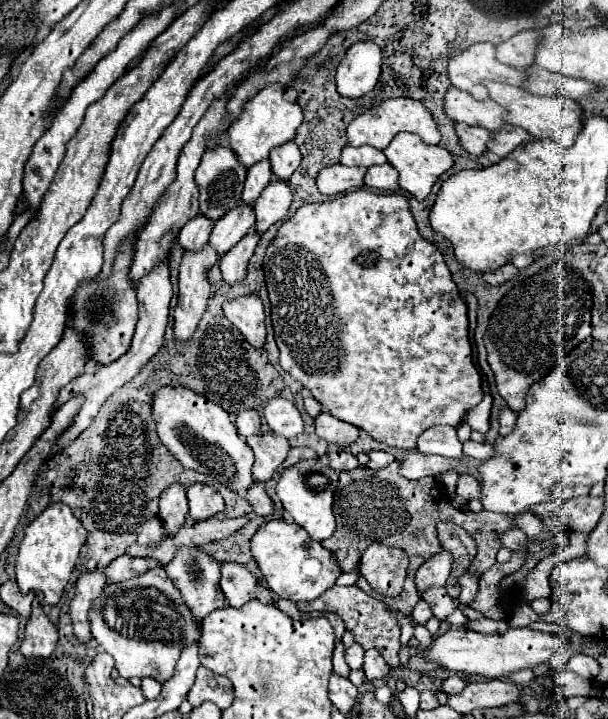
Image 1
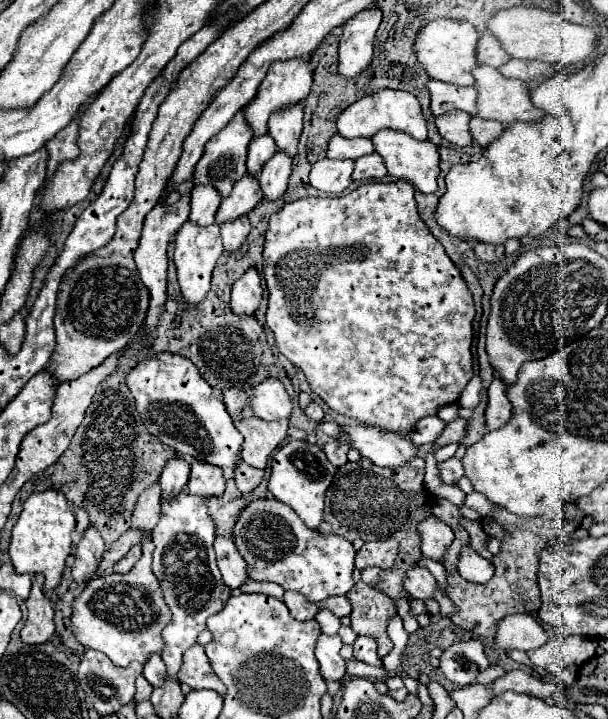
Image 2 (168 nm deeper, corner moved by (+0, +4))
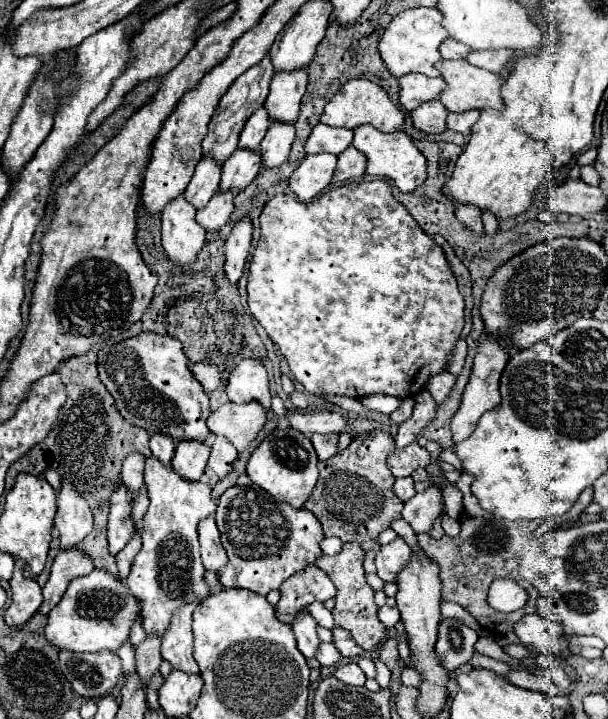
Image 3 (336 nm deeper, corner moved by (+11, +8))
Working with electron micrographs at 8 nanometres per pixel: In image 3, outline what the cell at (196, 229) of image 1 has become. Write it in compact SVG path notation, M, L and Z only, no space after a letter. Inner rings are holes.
M204 156L196 164L196 172L184 194L190 204L194 204L196 208L204 208L208 200L216 194L218 184L220 184L220 166L222 164L216 164L212 156Z

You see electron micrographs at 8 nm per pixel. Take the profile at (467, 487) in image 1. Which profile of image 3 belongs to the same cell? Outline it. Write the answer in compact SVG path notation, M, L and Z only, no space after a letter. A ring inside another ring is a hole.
M412 442L404 448L394 448L392 456L388 456L388 468L392 476L410 476L416 468L426 468L430 462L428 452L418 444Z

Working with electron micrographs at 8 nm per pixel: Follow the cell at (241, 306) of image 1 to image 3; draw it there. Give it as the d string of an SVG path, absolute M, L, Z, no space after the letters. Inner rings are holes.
M244 216L242 220L236 222L236 226L232 228L232 232L226 238L226 276L230 282L238 282L242 272L244 272L244 264L246 264L246 256L250 250L250 240L252 240L252 220L250 216Z

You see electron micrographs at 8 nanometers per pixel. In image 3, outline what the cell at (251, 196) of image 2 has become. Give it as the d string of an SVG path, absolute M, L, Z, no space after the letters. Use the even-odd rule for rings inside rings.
M238 148L224 164L222 164L222 180L220 190L242 190L246 188L256 174L260 172L260 152L248 152Z

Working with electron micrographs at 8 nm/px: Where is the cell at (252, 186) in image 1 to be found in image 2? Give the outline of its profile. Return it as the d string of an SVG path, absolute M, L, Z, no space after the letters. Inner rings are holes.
M259 136L255 140L251 140L249 144L249 156L247 156L247 172L249 176L257 176L263 168L263 164L277 152L275 142L271 140L271 136Z

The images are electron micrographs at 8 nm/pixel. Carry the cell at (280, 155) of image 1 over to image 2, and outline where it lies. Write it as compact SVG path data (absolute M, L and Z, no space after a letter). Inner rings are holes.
M303 104L283 108L275 112L269 120L269 134L275 140L279 152L287 152L287 156L297 154L297 142L303 130Z

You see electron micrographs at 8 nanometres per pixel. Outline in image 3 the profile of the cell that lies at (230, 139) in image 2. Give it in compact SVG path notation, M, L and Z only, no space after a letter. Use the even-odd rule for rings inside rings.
M268 54L262 58L260 64L248 68L248 72L244 72L240 78L236 78L236 82L228 88L228 92L222 96L220 106L214 114L214 118L210 120L210 128L208 134L202 142L204 152L210 152L218 162L224 162L238 146L238 136L246 124L246 120L252 116L252 112L256 108L260 108L268 96L268 88L270 88L270 80L274 76L274 68L272 62L268 60Z

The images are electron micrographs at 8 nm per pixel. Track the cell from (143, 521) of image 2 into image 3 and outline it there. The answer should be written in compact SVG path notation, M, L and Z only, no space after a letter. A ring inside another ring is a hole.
M134 452L126 456L122 464L122 482L128 486L132 494L136 494L144 486L144 456L140 452Z

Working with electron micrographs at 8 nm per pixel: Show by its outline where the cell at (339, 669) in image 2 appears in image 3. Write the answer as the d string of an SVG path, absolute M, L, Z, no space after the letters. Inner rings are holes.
M296 614L294 622L290 622L298 650L306 656L306 658L314 658L316 656L316 648L320 644L318 636L316 636L316 620L310 614Z

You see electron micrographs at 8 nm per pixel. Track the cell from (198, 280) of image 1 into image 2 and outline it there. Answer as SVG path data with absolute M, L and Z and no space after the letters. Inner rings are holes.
M185 222L181 230L175 236L175 266L177 266L177 280L181 286L181 296L187 306L195 306L203 302L205 294L209 292L211 284L211 272L217 264L217 258L223 254L223 244L219 236L219 224L211 226L195 226L191 222Z

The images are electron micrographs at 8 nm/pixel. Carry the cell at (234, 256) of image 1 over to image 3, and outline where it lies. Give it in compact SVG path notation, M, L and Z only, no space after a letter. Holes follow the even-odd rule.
M216 192L216 196L212 196L212 200L196 212L196 222L206 230L220 230L234 210L232 198L232 192Z

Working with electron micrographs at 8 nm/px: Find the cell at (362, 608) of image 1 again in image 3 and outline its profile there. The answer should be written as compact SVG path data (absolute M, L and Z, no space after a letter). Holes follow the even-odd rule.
M350 542L350 544L342 546L340 554L336 554L336 556L320 556L320 560L316 560L316 564L332 578L332 582L336 586L338 602L336 602L336 606L332 610L336 626L346 628L360 648L372 650L374 646L378 646L382 640L388 638L388 630L376 616L378 606L372 602L374 590L368 586L368 582L364 578L362 560L364 560L364 552L360 550L358 544Z

